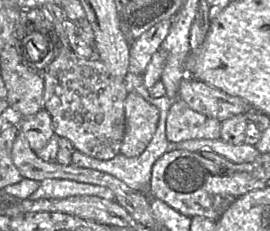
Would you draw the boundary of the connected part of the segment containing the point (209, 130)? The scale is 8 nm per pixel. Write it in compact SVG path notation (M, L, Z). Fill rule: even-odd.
M180 99L173 101L166 121L170 143L191 139L220 139L221 121L192 110Z

